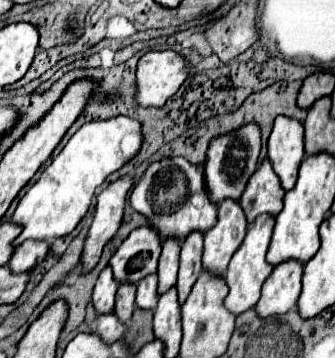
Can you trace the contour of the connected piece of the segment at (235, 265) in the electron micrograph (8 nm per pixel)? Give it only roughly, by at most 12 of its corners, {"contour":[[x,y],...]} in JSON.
{"contour":[[256,217],[224,279],[232,315],[258,303],[274,269],[266,251],[274,217]]}

